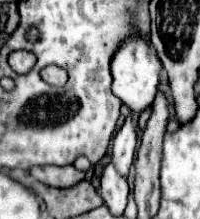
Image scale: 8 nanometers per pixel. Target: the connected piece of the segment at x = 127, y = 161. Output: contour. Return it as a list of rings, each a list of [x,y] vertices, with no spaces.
[[[127,115],[123,127],[113,137],[113,163],[121,175],[127,175],[131,171],[135,151],[137,151],[137,127],[133,123],[133,117]]]

